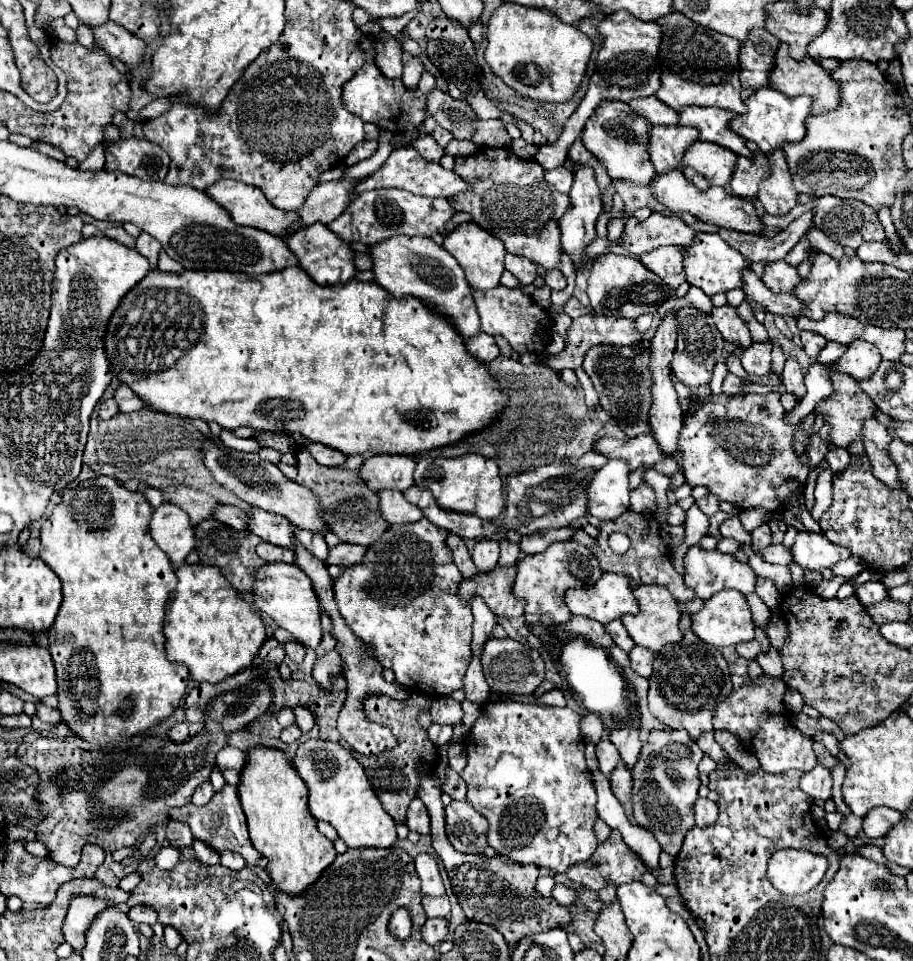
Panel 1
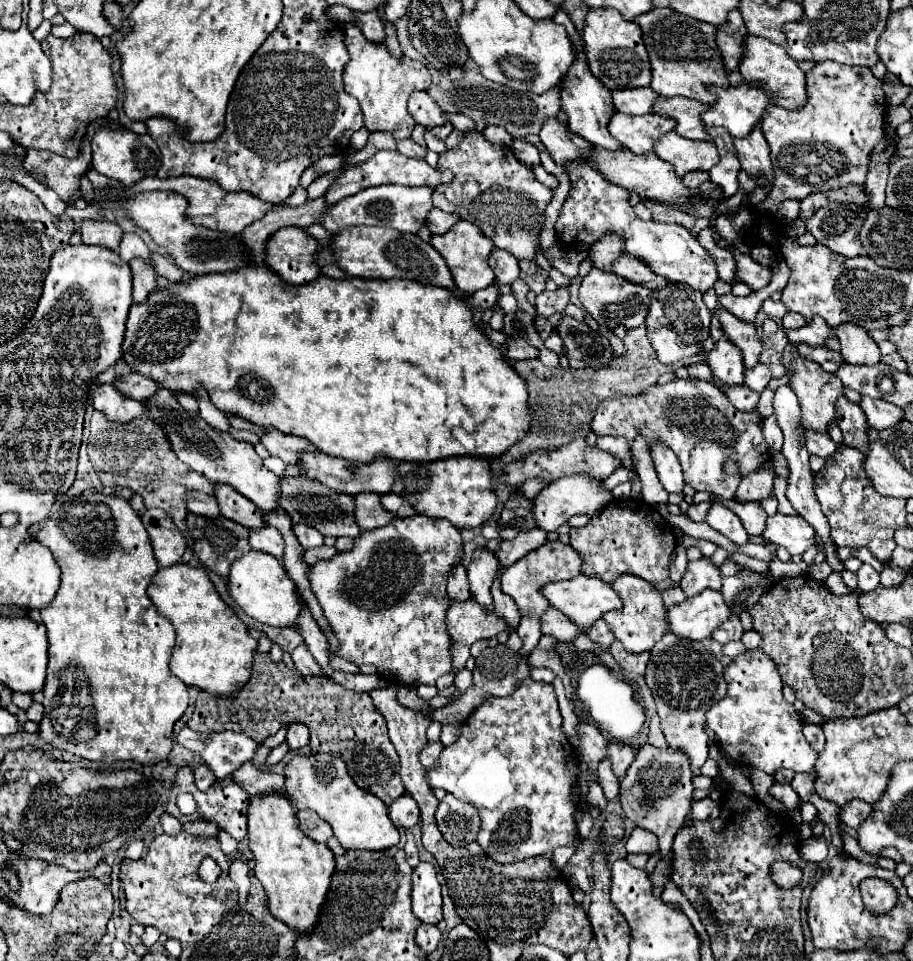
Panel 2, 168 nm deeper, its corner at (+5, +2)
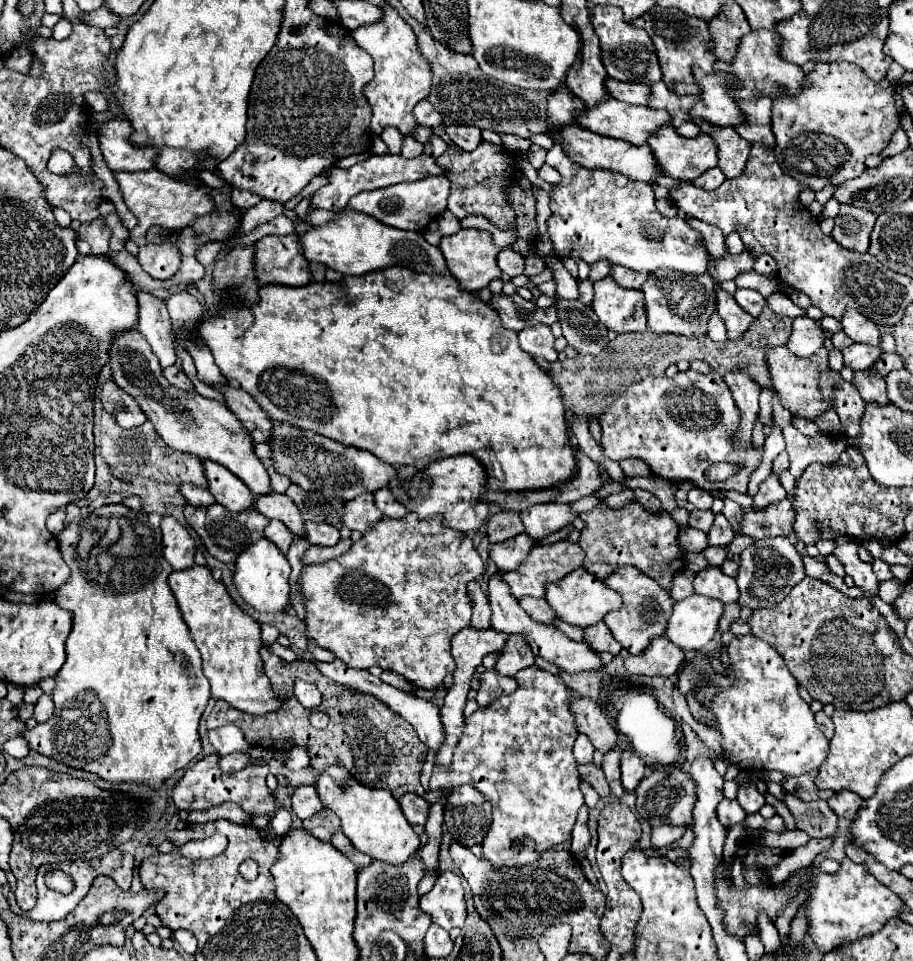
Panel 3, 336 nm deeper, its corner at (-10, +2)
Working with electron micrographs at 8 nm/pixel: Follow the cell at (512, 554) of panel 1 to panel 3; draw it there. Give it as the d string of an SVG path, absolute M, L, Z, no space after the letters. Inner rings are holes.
M511 634L503 648L503 654L495 664L495 670L503 676L513 676L531 664L533 664L533 652L527 638L521 638L521 634Z

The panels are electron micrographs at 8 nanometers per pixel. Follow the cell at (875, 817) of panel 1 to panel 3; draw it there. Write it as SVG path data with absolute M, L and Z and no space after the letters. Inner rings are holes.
M839 792L835 794L833 798L829 798L829 808L841 816L841 818L847 818L847 820L855 820L857 818L857 812L863 804L863 798L853 794L853 792Z

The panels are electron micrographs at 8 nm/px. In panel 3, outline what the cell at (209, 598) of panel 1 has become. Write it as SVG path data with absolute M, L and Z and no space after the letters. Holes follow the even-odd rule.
M191 566L181 572L171 572L169 586L183 612L183 620L191 630L203 658L203 674L211 684L211 696L229 702L233 708L247 714L265 714L279 708L279 700L263 672L261 660L261 630L227 594L223 582L217 582L209 568Z

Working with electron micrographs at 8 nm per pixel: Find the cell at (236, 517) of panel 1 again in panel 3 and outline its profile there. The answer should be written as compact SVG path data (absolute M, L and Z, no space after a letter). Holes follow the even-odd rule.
M181 484L181 494L187 498L187 502L191 506L211 506L215 504L215 498L209 494L207 488L199 488L199 486L191 486L191 484Z

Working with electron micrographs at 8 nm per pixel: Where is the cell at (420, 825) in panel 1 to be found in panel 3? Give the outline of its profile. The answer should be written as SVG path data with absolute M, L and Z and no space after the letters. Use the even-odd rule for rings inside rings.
M405 794L399 804L401 804L401 810L403 810L403 814L411 826L415 826L415 824L423 826L427 822L429 802L425 798L421 798L417 794Z

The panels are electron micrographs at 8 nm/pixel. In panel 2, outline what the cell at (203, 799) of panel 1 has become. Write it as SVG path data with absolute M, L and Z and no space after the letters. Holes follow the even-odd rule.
M202 764L202 766L198 766L196 770L194 770L194 776L196 776L196 788L198 790L208 790L214 782L216 782L216 776L212 774L212 770L208 770L208 766L206 764Z

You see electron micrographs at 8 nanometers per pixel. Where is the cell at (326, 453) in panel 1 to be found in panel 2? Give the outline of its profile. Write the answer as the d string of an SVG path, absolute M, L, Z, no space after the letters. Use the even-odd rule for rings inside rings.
M266 428L264 434L260 436L260 442L266 446L266 450L272 456L282 458L286 464L294 464L300 452L316 452L316 448L304 438L286 436L276 428Z

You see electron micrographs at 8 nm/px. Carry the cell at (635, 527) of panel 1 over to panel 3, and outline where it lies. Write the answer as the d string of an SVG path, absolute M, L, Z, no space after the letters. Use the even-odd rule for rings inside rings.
M631 502L625 508L615 510L599 504L591 512L583 512L581 520L585 522L585 530L581 532L579 546L585 550L583 568L587 572L605 580L621 566L635 566L651 576L663 590L671 590L675 574L685 566L685 556L677 540L679 526L669 512L661 510L653 514L639 502Z

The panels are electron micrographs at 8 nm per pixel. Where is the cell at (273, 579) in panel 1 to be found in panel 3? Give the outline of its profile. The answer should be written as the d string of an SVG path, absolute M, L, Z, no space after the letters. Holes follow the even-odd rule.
M261 538L259 542L251 544L235 562L235 576L233 582L237 586L237 592L241 598L253 606L257 612L267 612L267 614L281 614L289 606L289 574L291 566L279 550L275 550L273 542L267 542Z

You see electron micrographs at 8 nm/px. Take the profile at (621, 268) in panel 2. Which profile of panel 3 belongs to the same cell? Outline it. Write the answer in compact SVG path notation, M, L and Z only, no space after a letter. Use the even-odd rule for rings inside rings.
M613 266L611 276L617 280L617 284L621 284L623 288L641 288L647 280L649 274L639 274L635 270L627 270L623 266Z

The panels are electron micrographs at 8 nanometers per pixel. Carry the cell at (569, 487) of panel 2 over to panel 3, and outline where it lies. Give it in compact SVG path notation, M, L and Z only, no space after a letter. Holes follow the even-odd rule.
M559 502L535 504L523 512L525 532L535 540L541 540L551 532L561 530L563 526L571 524L575 518L577 512L571 510L571 504L559 504Z

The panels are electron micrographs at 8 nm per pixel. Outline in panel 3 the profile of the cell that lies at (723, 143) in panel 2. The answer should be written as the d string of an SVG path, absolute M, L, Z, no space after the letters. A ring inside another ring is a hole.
M697 120L697 126L715 138L719 146L719 168L727 178L739 178L745 170L751 144L743 140L731 126L715 126L705 120Z

